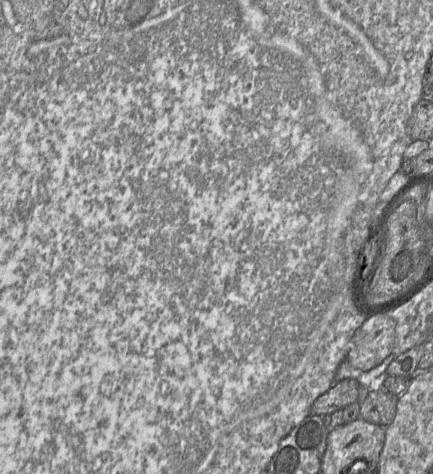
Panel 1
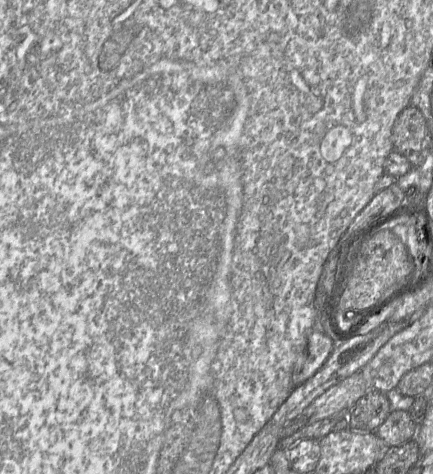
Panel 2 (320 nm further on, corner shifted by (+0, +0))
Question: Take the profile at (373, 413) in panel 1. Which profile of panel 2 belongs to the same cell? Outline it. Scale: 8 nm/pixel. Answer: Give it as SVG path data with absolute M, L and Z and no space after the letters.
M393 410L375 433L386 447L394 447L412 440L417 428L408 411Z

